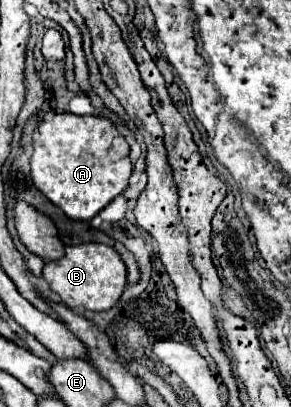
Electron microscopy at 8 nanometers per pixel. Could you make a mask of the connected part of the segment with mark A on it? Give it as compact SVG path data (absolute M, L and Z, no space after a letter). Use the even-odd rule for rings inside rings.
M61 113L39 125L31 157L33 185L73 221L89 221L127 187L133 165L123 135L103 117Z

